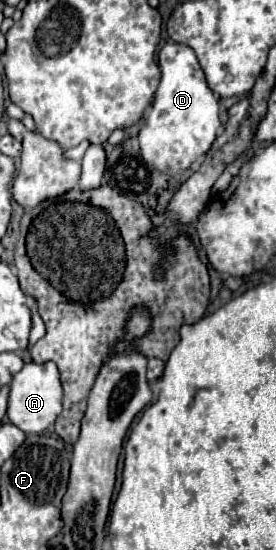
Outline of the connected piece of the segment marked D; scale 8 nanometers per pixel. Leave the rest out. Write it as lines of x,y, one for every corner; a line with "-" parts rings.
176,42
164,44
158,54
158,66
162,78
152,106
140,126
140,154
150,166
160,172
188,170
192,162
196,162
210,150
216,132
222,126
220,106
214,92
208,88
204,70
190,46

